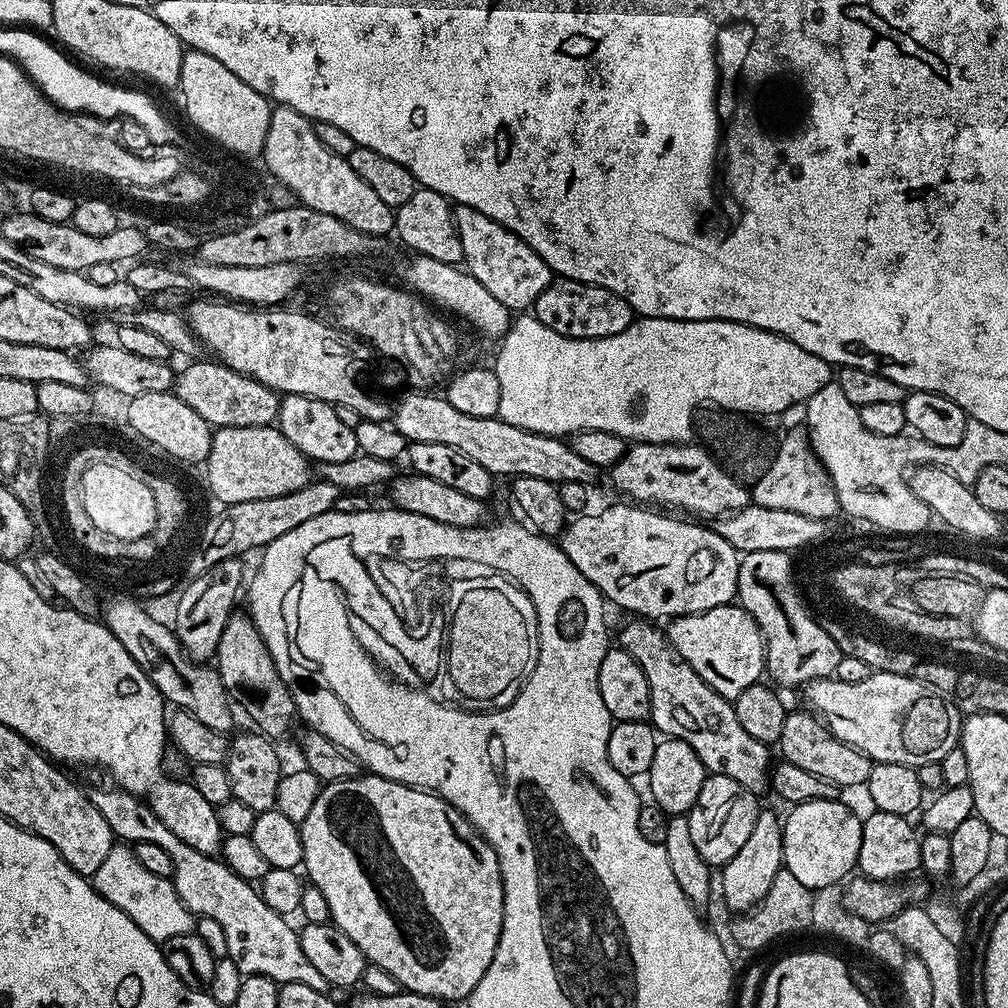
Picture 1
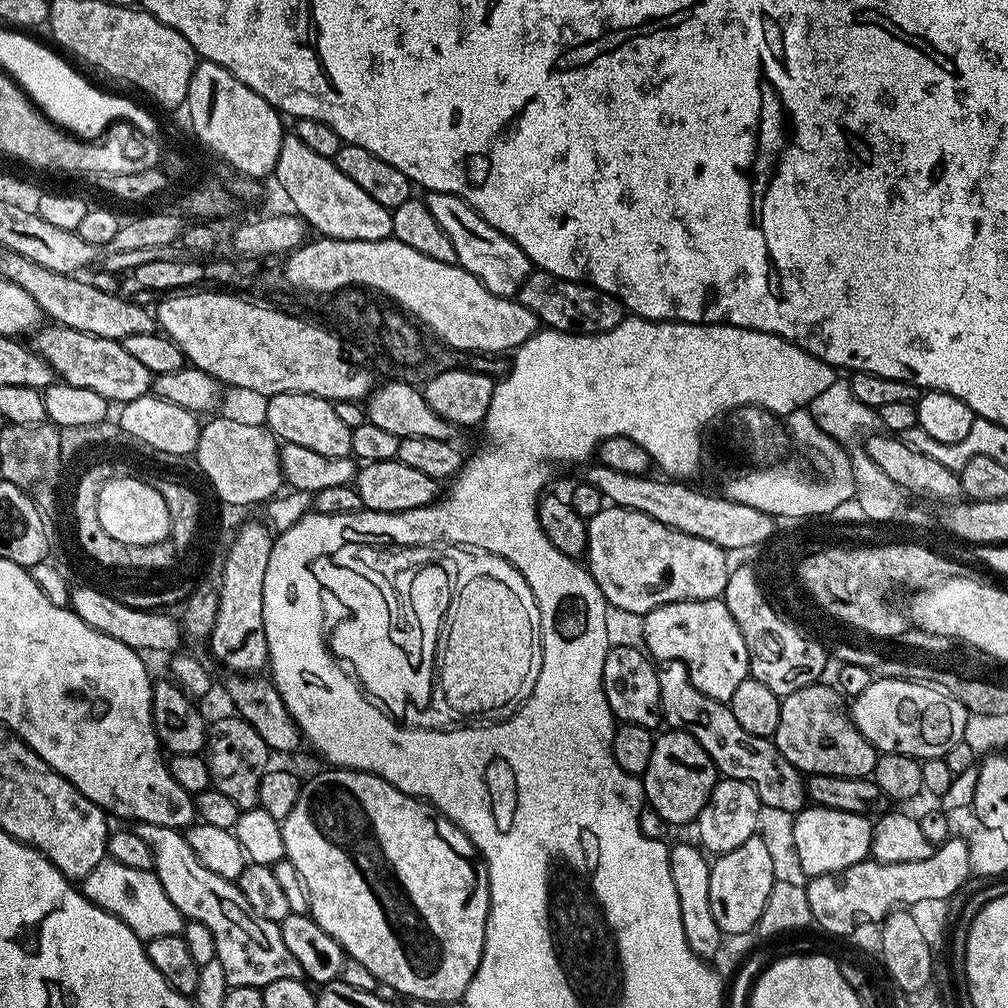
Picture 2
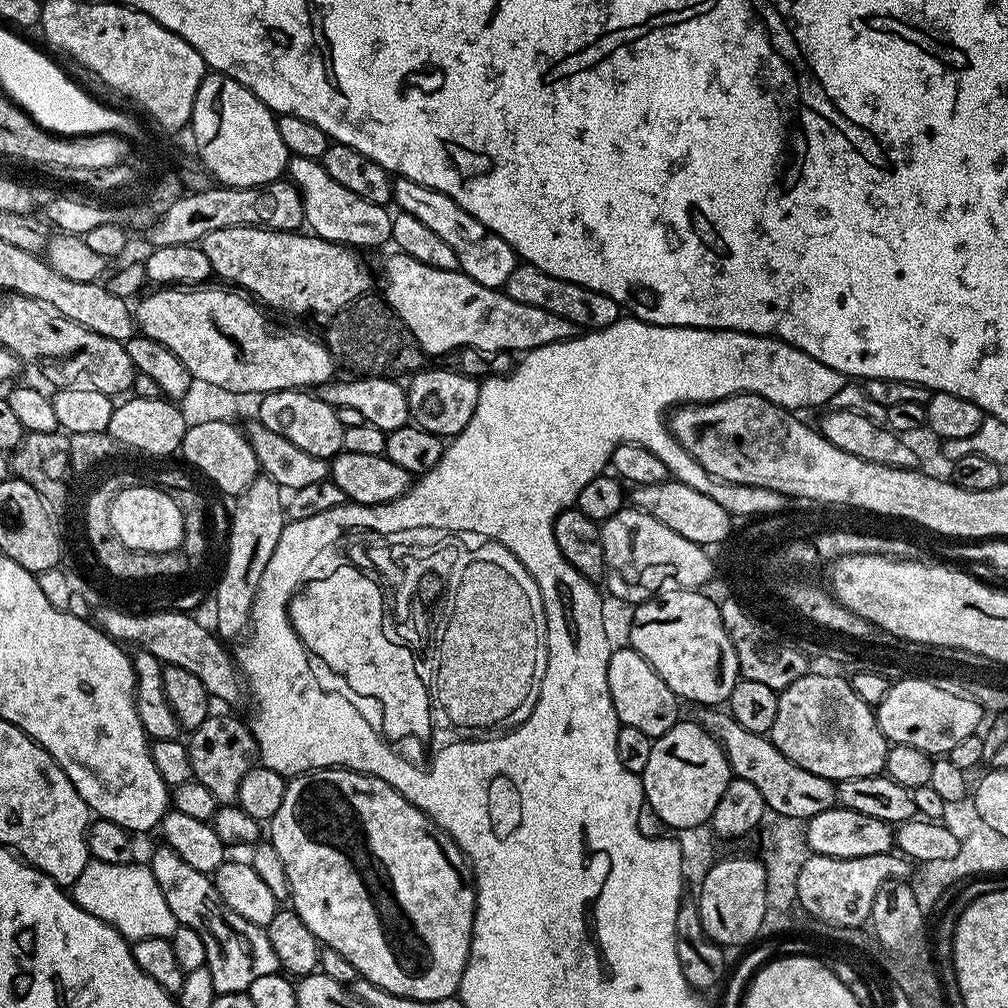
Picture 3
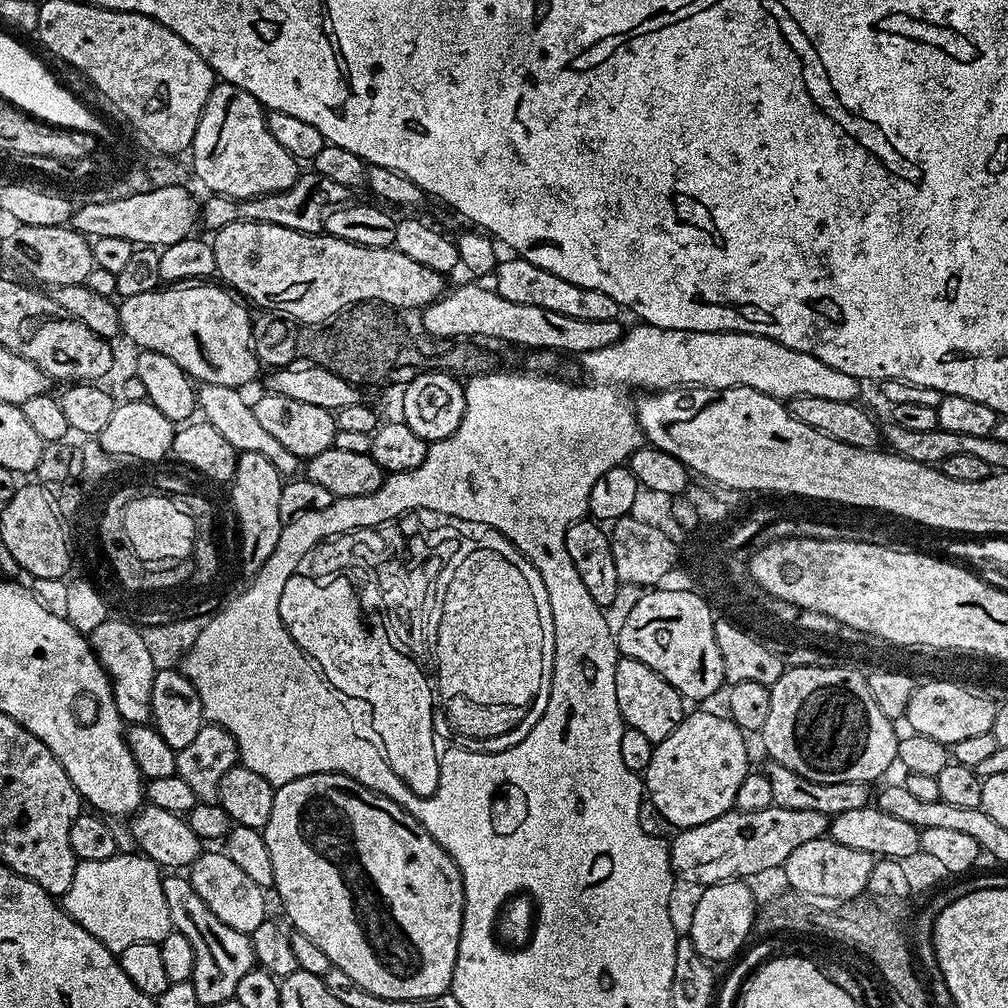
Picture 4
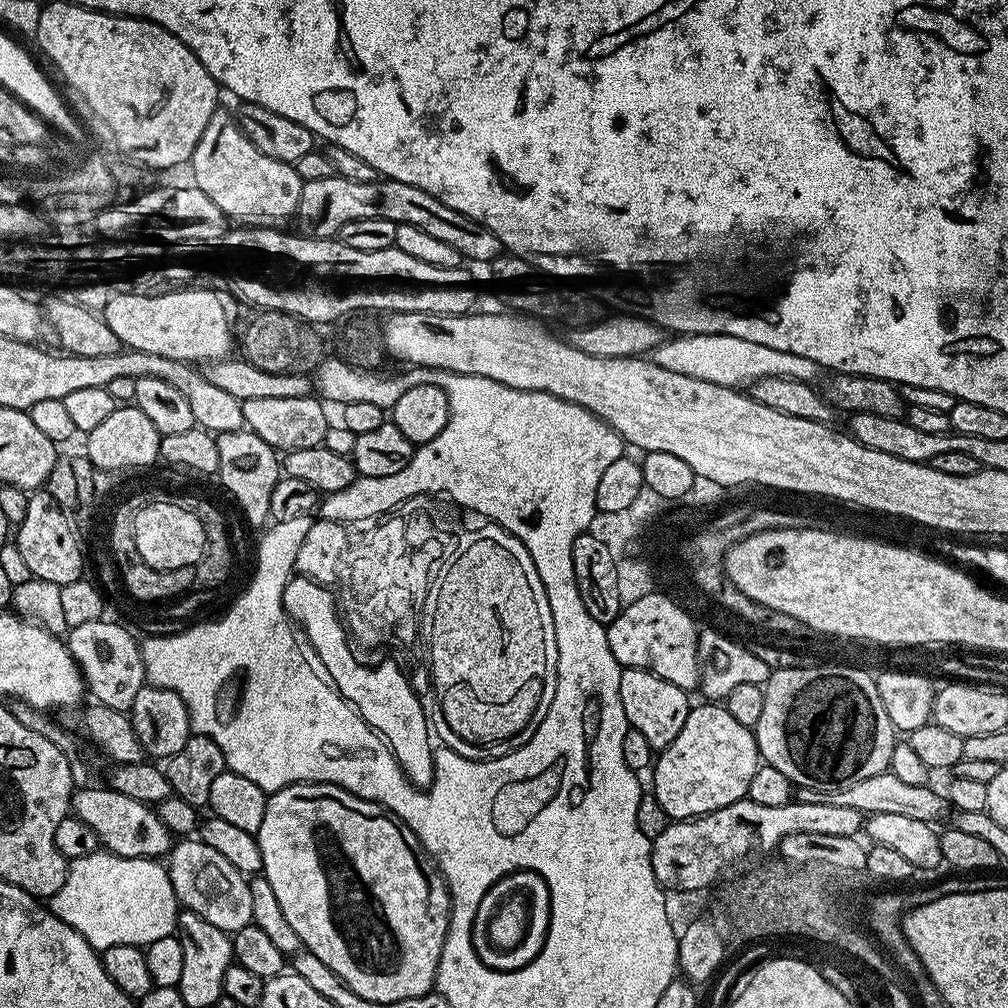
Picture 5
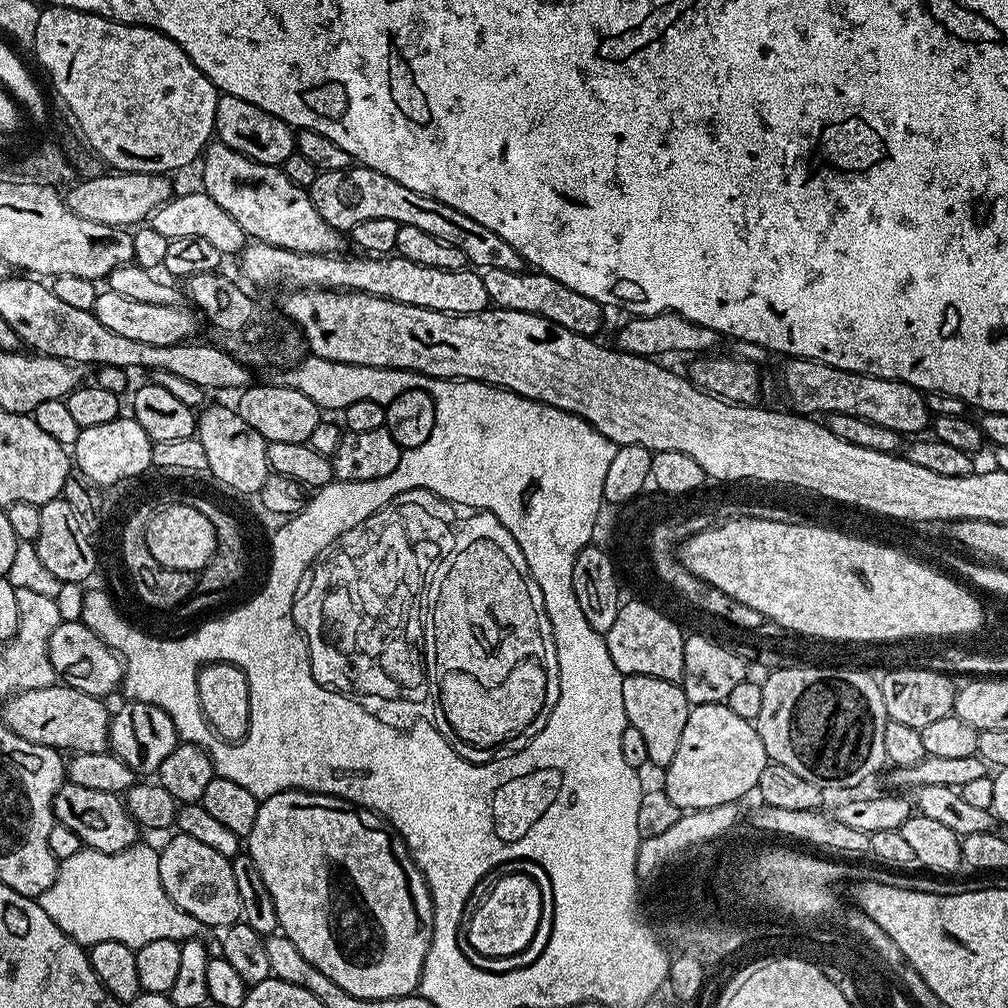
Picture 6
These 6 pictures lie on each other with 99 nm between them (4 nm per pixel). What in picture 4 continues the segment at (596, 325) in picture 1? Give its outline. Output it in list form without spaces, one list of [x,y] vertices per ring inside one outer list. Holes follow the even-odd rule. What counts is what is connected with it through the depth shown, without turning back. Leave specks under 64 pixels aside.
[[[519,258],[501,259],[494,269],[496,284],[494,291],[506,302],[519,302],[521,306],[542,306],[542,310],[554,310],[567,318],[578,318],[589,322],[606,322],[615,320],[622,309],[610,294],[602,294],[602,290],[590,290],[586,286],[574,286],[574,282],[566,282],[566,278],[558,278],[558,274],[550,274],[550,270],[542,270],[534,266],[534,262],[526,262]]]

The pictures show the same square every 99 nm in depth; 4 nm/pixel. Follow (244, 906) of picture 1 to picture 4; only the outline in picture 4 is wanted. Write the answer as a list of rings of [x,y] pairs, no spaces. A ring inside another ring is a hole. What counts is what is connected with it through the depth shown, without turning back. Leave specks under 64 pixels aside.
[[[165,875],[162,879],[162,890],[166,894],[173,929],[186,934],[190,946],[194,946],[194,970],[191,981],[194,994],[198,994],[198,1002],[201,1006],[210,1006],[214,1002],[233,999],[238,990],[239,979],[256,964],[251,935],[226,926],[222,918],[215,916],[210,906],[206,906],[206,902],[198,898],[198,890],[194,890],[187,875]]]

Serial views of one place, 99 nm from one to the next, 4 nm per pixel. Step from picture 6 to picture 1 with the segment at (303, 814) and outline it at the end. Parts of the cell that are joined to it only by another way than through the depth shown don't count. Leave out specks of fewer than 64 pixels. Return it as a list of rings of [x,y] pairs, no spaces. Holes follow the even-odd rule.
[[[361,774],[352,780],[329,780],[321,787],[309,814],[300,824],[300,837],[304,847],[302,868],[306,876],[308,871],[307,879],[311,887],[322,890],[322,895],[326,897],[326,906],[330,906],[331,923],[342,929],[346,938],[350,938],[350,942],[354,942],[354,946],[362,950],[368,964],[382,966],[382,970],[391,974],[406,992],[433,996],[441,1002],[460,999],[463,1001],[471,996],[474,986],[482,982],[482,974],[486,974],[494,958],[498,938],[502,934],[504,879],[500,873],[500,859],[496,857],[496,852],[483,834],[477,832],[475,826],[453,804],[446,803],[434,792],[426,792],[423,788],[412,788],[408,784],[399,784],[371,774]]]

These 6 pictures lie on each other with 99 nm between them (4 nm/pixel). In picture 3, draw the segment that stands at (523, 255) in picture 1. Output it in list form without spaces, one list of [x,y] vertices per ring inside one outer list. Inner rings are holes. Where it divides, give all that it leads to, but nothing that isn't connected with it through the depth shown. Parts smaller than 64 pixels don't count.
[[[396,176],[392,182],[392,198],[395,207],[406,214],[414,214],[418,222],[423,222],[429,230],[434,230],[442,242],[450,245],[450,250],[458,254],[460,263],[459,271],[464,272],[474,282],[478,282],[487,288],[503,289],[504,283],[514,274],[518,257],[513,250],[498,234],[494,234],[474,214],[462,210],[454,198],[434,190],[430,186],[422,186],[405,176]]]

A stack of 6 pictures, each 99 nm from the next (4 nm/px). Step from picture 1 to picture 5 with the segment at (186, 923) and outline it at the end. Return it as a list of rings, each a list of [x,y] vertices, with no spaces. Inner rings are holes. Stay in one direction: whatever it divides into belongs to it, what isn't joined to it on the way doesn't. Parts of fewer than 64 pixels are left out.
[[[107,850],[69,863],[62,890],[58,890],[50,898],[50,911],[59,920],[66,922],[66,926],[78,930],[78,934],[86,938],[88,945],[97,950],[123,944],[147,946],[150,942],[158,942],[158,938],[173,935],[178,928],[178,901],[167,867],[159,859],[122,858]]]

